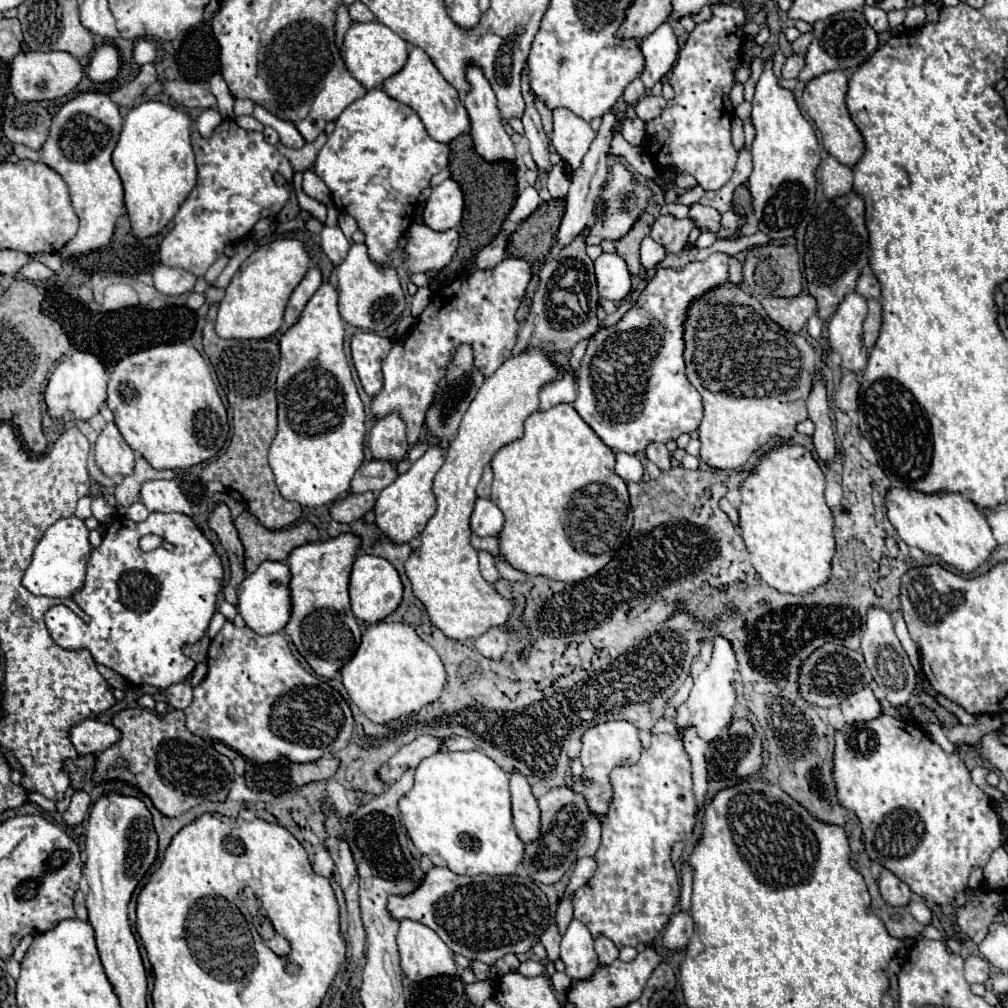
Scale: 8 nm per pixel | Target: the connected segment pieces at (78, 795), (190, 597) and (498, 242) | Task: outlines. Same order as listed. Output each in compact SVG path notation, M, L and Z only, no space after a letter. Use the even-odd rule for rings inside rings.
M75 791L71 797L71 803L69 803L69 809L63 813L65 823L71 827L81 825L85 819L85 813L89 809L89 803L91 803L91 797L85 791Z
M151 513L145 521L135 523L127 517L117 517L105 531L103 543L93 549L87 563L85 587L73 595L73 601L91 617L93 641L91 655L97 665L105 665L123 675L133 685L169 687L181 683L195 667L195 661L183 655L185 645L197 643L217 611L217 595L223 587L223 563L207 537L183 513ZM143 535L159 535L171 549L155 549L143 553L139 539Z
M497 235L485 249L481 249L477 253L477 267L479 269L491 269L491 267L495 267L507 255L507 251L505 251L507 241L509 241L507 237Z

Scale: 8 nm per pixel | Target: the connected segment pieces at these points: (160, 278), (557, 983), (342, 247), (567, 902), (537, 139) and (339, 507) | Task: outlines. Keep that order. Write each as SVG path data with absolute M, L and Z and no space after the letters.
M155 265L153 267L153 283L155 289L163 295L181 295L193 291L197 277L185 269L167 267L167 265Z
M559 971L551 977L551 981L553 981L553 987L555 987L559 993L569 991L569 987L571 987L571 979L569 979L565 973L559 973Z
M325 225L321 231L321 247L323 247L325 255L333 261L333 265L339 265L347 257L351 243L339 227L327 227Z
M571 895L563 897L561 903L559 903L559 909L557 909L557 925L559 925L559 931L563 933L569 925L569 921L573 919L573 903L571 903Z
M527 69L523 71L523 79L521 79L521 87L523 87L523 97L525 97L525 103L527 103L527 109L525 109L525 115L523 115L523 127L525 127L525 137L529 139L531 143L531 155L537 163L537 167L541 171L549 171L551 169L551 163L549 163L549 137L545 135L543 131L543 125L541 125L541 119L539 119L539 113L533 105L533 97L529 95L529 77L527 77Z
M371 491L367 493L349 493L345 499L335 501L329 507L329 513L339 523L353 523L361 519L367 511L371 511L375 505L375 495Z

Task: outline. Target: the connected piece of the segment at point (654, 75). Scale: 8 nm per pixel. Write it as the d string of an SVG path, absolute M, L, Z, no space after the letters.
M663 23L649 37L643 37L641 51L645 55L645 71L641 75L641 81L647 89L651 89L673 69L673 63L677 59L679 45L671 25Z

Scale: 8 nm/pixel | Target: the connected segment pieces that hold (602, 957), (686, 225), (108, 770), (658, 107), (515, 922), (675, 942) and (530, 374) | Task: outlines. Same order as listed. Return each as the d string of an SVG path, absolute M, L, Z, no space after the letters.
M605 935L597 937L595 939L595 951L597 951L597 957L601 963L609 965L613 963L617 957L619 957L619 949L613 945L613 941L609 941Z
M667 213L655 221L651 237L661 245L665 245L667 253L679 253L685 247L687 237L694 227L695 224L689 219L677 219L675 215Z
M125 709L115 715L113 725L121 729L123 737L97 755L93 781L131 781L147 793L153 805L167 817L179 817L203 801L227 799L235 779L231 761L201 737L185 735L185 717L181 711L169 711L159 717L149 709Z
M647 95L643 97L637 105L635 105L635 111L637 111L637 117L643 119L645 123L657 119L661 115L661 111L665 109L667 101L663 97L653 97L653 95Z
M433 867L419 889L407 897L389 897L389 911L395 919L411 919L417 923L427 925L433 929L445 945L455 951L465 955L467 959L479 959L487 965L493 965L497 959L501 959L507 953L525 953L529 951L535 943L539 943L541 935L549 927L549 901L545 893L537 887L537 883L529 877L519 877L519 875L455 875L449 869L443 867Z
M677 911L667 929L665 929L665 935L663 935L663 945L669 949L669 951L677 951L677 949L683 949L687 945L687 941L691 939L693 935L693 917L689 911Z
M529 347L523 353L513 355L507 361L503 361L503 365L495 371L495 375L491 375L483 381L481 389L477 391L475 399L471 401L465 417L459 425L457 435L453 437L453 441L447 447L445 463L441 465L441 469L435 475L433 491L435 491L435 497L437 497L437 513L431 517L425 531L421 533L421 545L407 559L405 571L407 571L407 577L413 585L413 593L415 593L417 599L423 601L431 623L437 625L451 639L457 639L457 641L465 641L465 639L473 639L473 637L477 639L477 637L481 637L481 633L487 633L491 627L511 631L509 617L515 611L517 601L499 595L495 585L491 585L483 579L483 575L479 571L477 551L469 543L469 537L471 537L469 517L471 517L473 505L477 501L475 487L477 487L477 483L483 475L485 465L493 459L493 455L503 445L507 445L507 443L511 443L511 441L515 441L523 435L525 419L539 409L539 391L541 391L541 387L547 385L547 383L553 383L561 377L563 377L563 371L551 361L551 353L547 353L543 347Z

